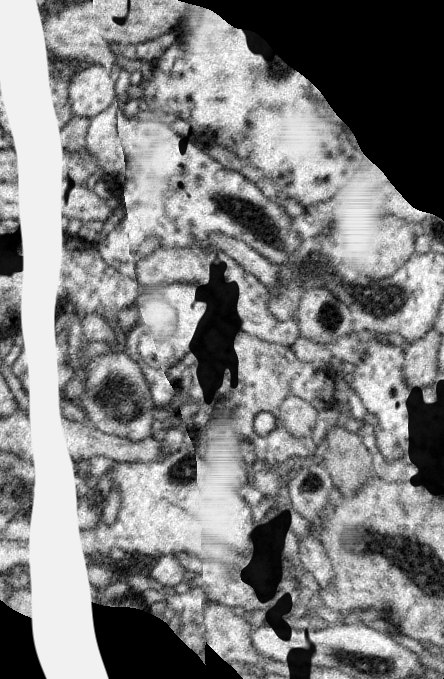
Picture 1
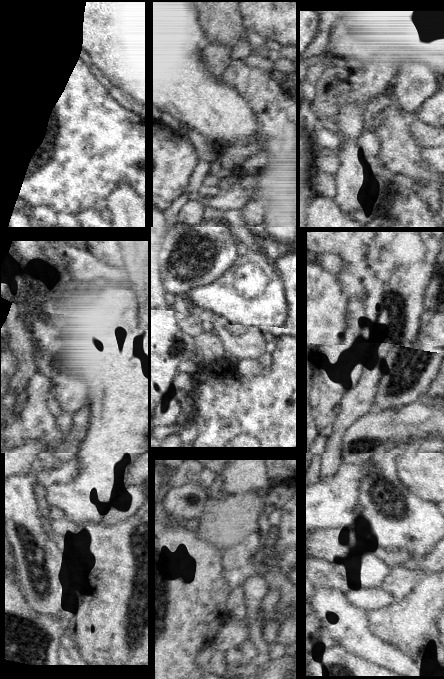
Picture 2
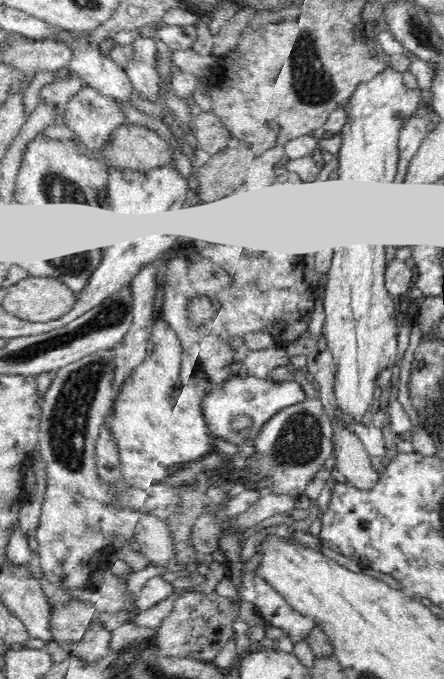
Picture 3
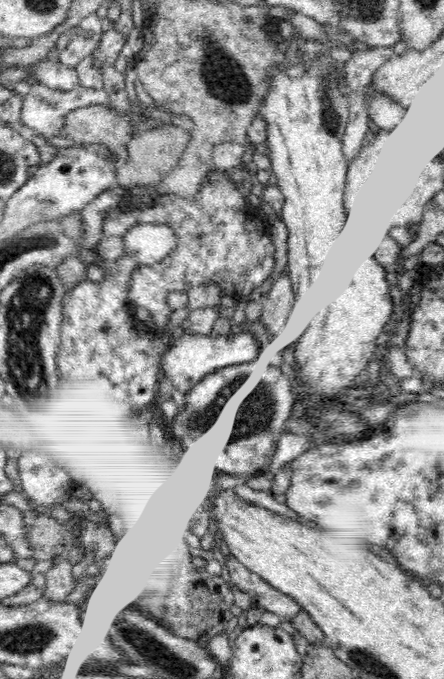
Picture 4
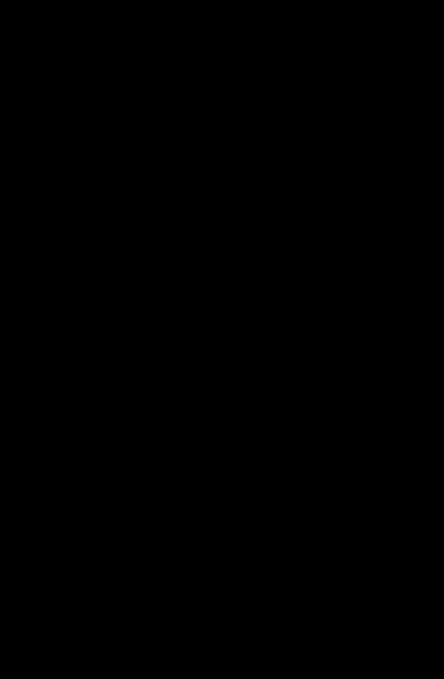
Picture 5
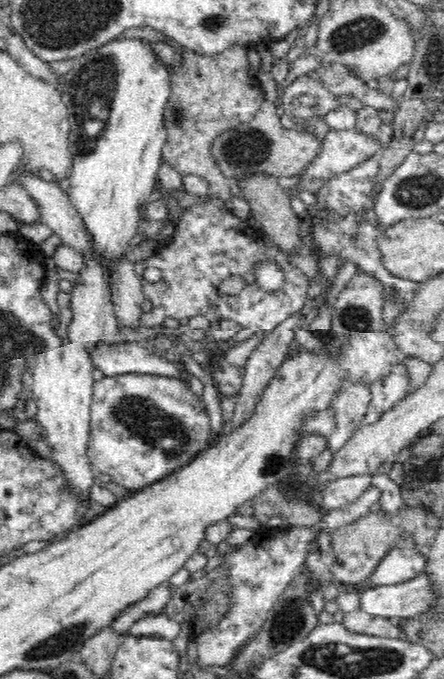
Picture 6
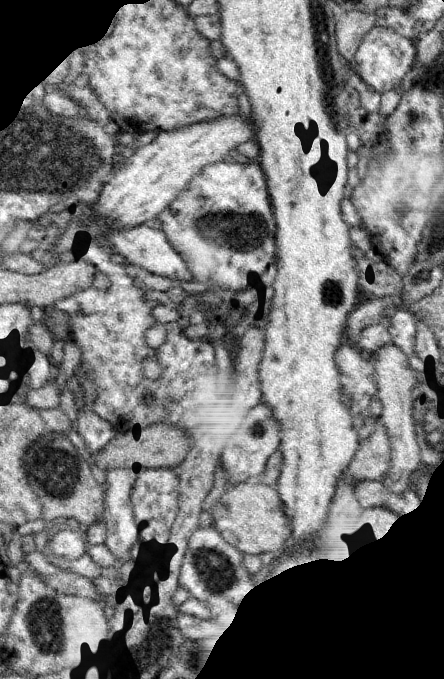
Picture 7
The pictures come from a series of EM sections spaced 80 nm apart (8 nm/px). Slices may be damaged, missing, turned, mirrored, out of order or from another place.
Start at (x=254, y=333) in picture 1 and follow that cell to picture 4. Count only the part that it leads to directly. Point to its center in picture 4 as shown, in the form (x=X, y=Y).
(x=112, y=360)

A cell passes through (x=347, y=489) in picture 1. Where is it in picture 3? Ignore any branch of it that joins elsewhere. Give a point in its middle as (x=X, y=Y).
(x=232, y=169)

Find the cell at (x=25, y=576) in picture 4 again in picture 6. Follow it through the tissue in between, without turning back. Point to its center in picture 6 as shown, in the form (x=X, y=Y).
(x=403, y=600)

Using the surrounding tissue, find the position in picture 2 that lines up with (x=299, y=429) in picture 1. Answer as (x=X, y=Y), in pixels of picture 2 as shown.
(x=235, y=473)

